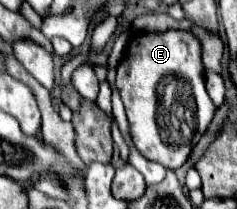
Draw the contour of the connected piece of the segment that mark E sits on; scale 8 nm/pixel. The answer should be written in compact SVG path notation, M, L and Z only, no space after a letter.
M169 29L163 33L133 33L125 49L125 55L117 67L117 89L125 103L135 147L143 157L157 161L167 169L177 169L187 161L193 147L205 135L215 115L215 105L205 89L199 41L193 35L189 35L189 31Z

